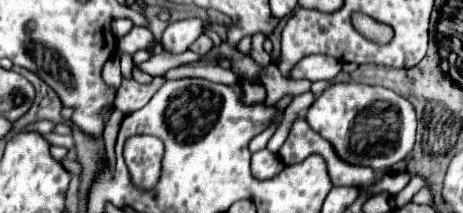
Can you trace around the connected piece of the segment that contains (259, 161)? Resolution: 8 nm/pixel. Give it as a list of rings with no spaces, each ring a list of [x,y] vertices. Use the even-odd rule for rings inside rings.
[[[260,150],[260,152],[252,154],[252,172],[260,180],[280,174],[282,168],[284,168],[284,162],[280,160],[278,154],[272,154],[268,150]]]

